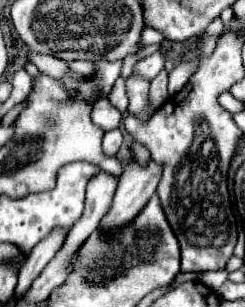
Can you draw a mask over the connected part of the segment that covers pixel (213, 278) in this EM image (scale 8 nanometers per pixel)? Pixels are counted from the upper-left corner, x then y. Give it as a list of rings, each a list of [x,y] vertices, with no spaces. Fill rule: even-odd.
[[[203,271],[203,273],[179,273],[173,287],[185,283],[185,281],[201,281],[213,291],[217,291],[227,281],[227,271]]]

